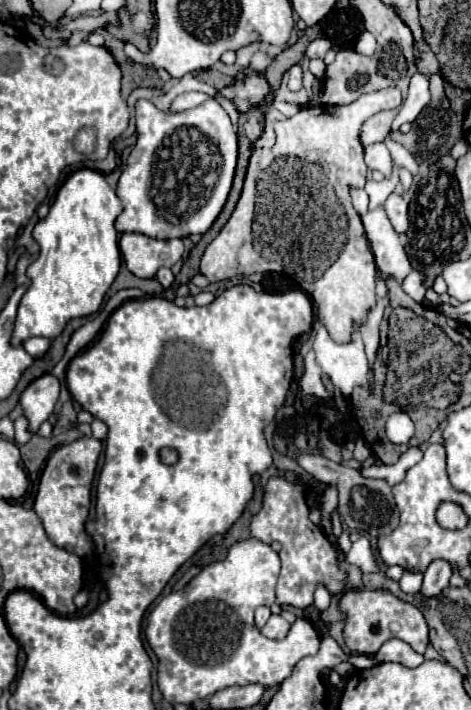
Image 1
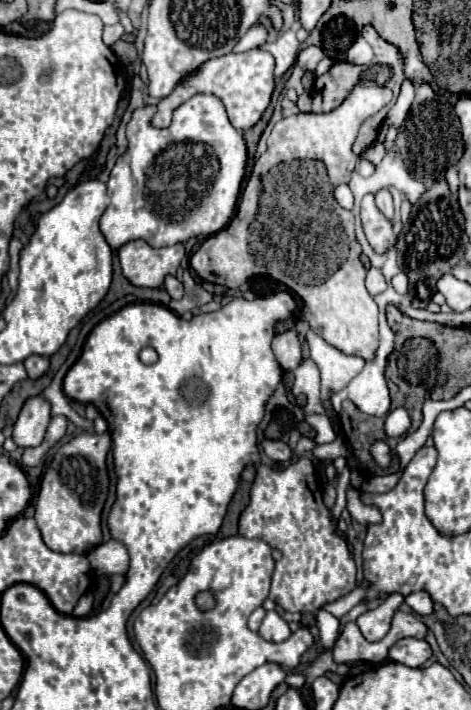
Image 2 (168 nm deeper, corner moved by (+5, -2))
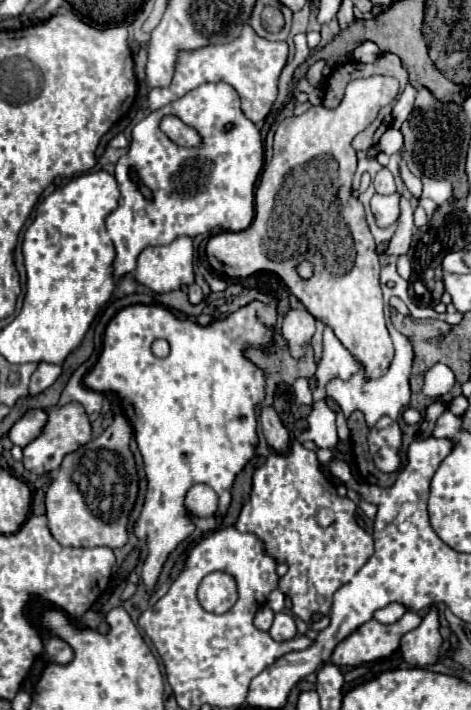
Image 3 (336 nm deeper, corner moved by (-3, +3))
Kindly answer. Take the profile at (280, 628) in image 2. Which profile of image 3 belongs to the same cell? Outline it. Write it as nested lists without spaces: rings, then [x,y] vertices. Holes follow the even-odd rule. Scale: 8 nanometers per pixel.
[[[276,613],[274,617],[274,623],[268,631],[272,635],[272,639],[276,641],[286,641],[286,639],[292,639],[296,635],[296,625],[294,625],[294,619],[292,615],[288,613]]]

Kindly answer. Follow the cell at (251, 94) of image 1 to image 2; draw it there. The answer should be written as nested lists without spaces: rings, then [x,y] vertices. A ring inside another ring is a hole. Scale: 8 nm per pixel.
[[[248,50],[242,54],[226,54],[220,58],[212,58],[206,60],[198,70],[186,74],[174,88],[174,92],[166,98],[162,98],[158,102],[158,112],[152,119],[152,126],[156,128],[166,128],[172,120],[172,112],[174,108],[178,108],[178,104],[186,102],[186,98],[192,98],[194,94],[216,94],[222,102],[254,102],[254,124],[262,118],[264,110],[270,104],[272,92],[274,92],[274,56],[266,50]]]

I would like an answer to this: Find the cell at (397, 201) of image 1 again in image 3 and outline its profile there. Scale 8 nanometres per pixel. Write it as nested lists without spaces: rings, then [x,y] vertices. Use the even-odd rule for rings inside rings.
[[[384,167],[382,171],[378,171],[378,175],[374,177],[374,187],[376,187],[376,193],[380,193],[380,195],[396,193],[394,177],[392,177],[392,173],[390,173],[386,167]]]

